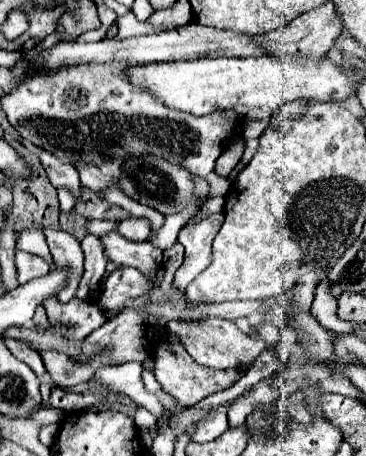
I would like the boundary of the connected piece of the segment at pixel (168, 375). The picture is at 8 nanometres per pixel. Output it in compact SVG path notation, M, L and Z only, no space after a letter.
M152 340L150 342L150 356L154 358L154 376L156 380L162 384L162 388L174 396L182 406L192 406L198 404L202 398L226 390L230 388L234 382L238 382L248 368L232 368L232 370L212 370L212 368L204 368L194 364L194 360L190 358L190 354L186 352L186 348L176 342L176 340L168 340L160 342L160 340Z

